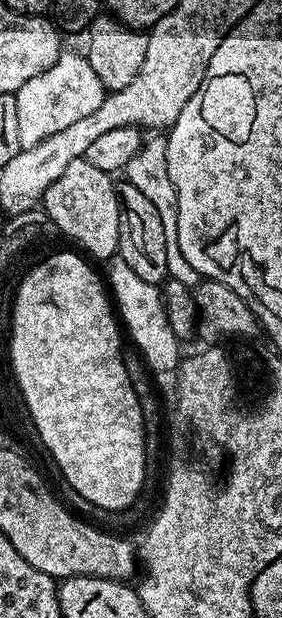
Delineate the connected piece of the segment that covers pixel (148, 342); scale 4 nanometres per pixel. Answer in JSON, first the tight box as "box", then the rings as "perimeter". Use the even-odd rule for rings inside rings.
{"box":[106,259,182,373],"perimeter":[[[113,259],[107,268],[106,284],[110,289],[111,299],[118,309],[119,319],[127,335],[129,332],[136,343],[135,351],[144,357],[145,364],[153,373],[175,373],[182,359],[182,341],[176,337],[174,330],[170,330],[161,289],[150,282],[142,282],[142,278],[138,278],[138,274],[134,274],[134,270],[130,270],[130,266],[126,266],[122,259]]]}

